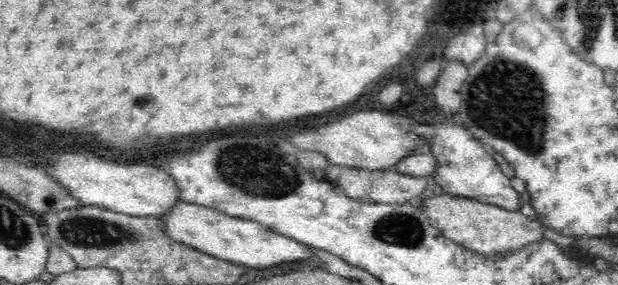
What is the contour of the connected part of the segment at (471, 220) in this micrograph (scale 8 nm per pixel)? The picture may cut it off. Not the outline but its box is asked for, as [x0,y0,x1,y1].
[420,193,544,258]

